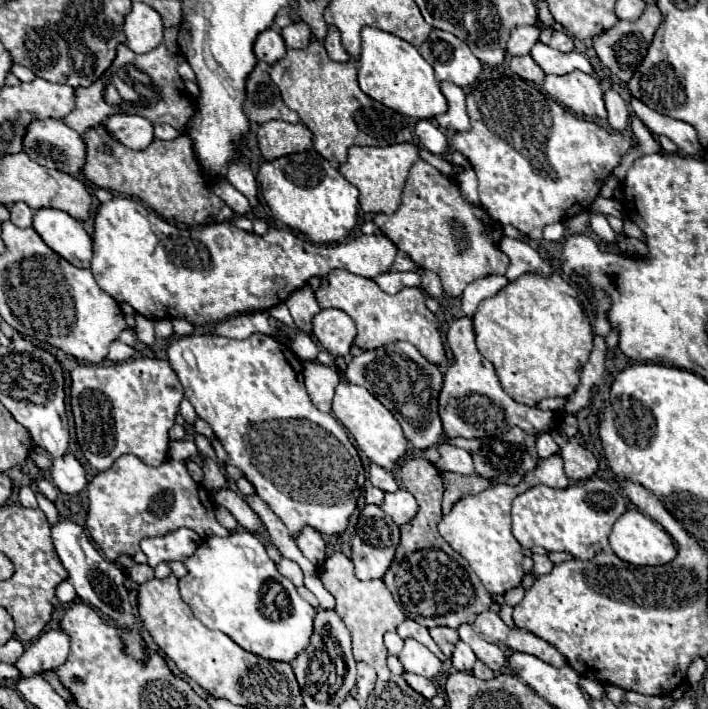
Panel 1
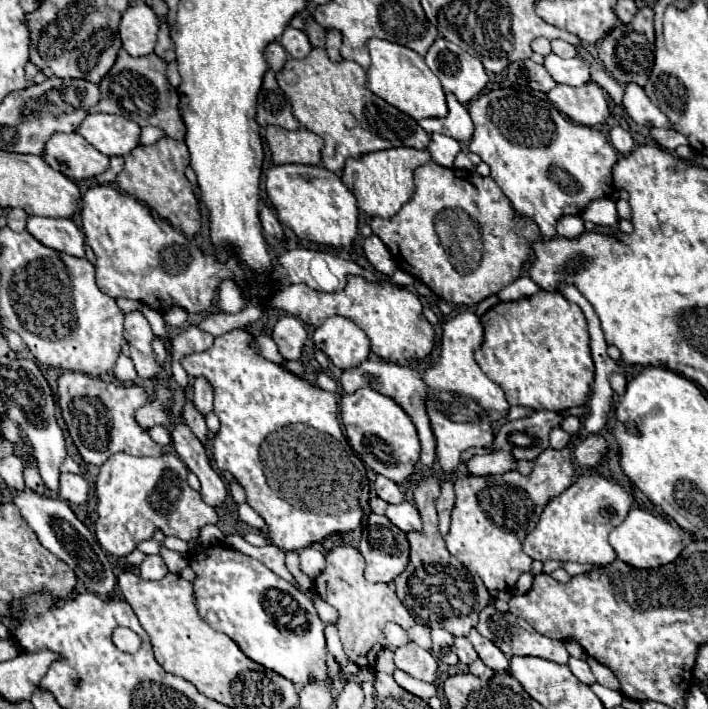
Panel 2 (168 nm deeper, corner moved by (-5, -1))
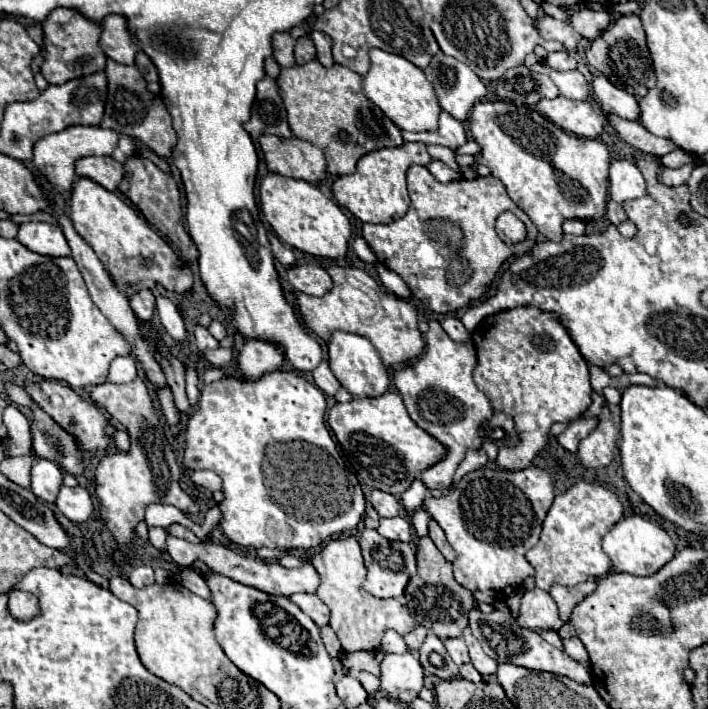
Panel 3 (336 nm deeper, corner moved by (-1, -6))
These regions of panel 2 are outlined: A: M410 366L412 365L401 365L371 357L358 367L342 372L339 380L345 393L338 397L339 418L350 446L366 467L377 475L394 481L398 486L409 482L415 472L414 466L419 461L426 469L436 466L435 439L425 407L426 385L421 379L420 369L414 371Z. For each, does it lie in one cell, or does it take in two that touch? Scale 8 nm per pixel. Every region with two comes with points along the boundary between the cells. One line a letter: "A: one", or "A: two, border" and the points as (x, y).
A: two, border (345, 394), (369, 387), (393, 398), (411, 418), (416, 429), (420, 444), (419, 460)

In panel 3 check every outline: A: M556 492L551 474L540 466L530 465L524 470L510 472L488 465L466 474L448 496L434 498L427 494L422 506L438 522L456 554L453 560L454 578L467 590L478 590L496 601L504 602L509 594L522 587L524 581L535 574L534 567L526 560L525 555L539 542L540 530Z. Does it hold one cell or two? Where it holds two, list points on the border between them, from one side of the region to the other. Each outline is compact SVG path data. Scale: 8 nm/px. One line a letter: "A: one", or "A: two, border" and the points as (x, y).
A: one

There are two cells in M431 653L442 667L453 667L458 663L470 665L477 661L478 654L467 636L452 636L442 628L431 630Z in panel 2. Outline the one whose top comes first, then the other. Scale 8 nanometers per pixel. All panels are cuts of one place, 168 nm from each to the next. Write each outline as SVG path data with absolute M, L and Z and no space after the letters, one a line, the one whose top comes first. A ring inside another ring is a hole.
M442 628L431 630L431 653L442 667L453 667L459 663L458 654L454 646L455 636Z
M455 636L454 646L455 652L459 657L459 663L463 663L468 666L470 663L473 663L473 661L477 661L477 659L479 659L474 646L471 645L467 636Z

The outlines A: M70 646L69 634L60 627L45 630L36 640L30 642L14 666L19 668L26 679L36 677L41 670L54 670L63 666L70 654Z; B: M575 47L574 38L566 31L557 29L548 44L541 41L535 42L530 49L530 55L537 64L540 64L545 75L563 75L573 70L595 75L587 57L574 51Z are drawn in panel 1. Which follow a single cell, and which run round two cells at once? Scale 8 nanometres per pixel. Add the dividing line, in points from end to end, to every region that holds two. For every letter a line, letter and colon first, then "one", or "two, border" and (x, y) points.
A: one
B: two, border (547, 45), (563, 52), (573, 51)

